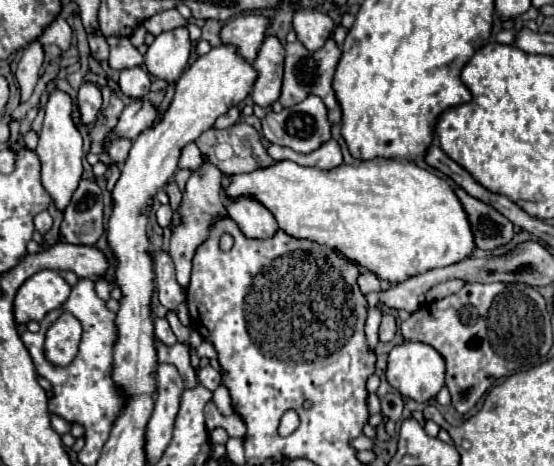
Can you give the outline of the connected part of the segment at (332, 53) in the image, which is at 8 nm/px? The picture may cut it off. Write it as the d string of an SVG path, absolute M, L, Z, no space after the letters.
M330 36L326 40L326 44L320 50L308 50L300 40L296 40L294 44L286 44L286 64L284 64L284 84L282 84L282 94L280 94L280 104L284 108L290 108L296 104L296 98L304 98L308 94L316 94L324 100L326 108L328 108L328 118L332 124L340 122L342 118L342 110L340 104L336 100L334 88L332 88L332 78L340 60L340 46L334 42L334 38Z

